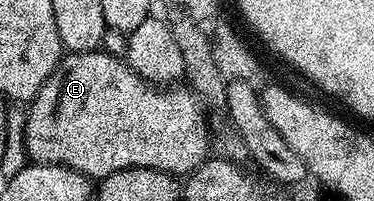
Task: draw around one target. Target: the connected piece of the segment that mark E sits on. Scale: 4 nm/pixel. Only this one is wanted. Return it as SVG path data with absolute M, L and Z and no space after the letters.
M95 50L63 55L44 86L29 101L25 143L31 161L63 164L85 176L101 178L129 168L155 168L171 174L189 174L207 159L212 148L212 136L208 131L207 109L189 87L170 86L163 90L133 72L125 59Z

